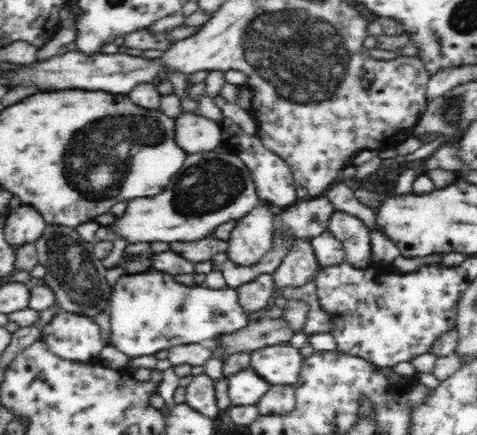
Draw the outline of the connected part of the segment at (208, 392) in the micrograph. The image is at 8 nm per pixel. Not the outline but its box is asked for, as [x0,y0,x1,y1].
[186,374,217,418]

